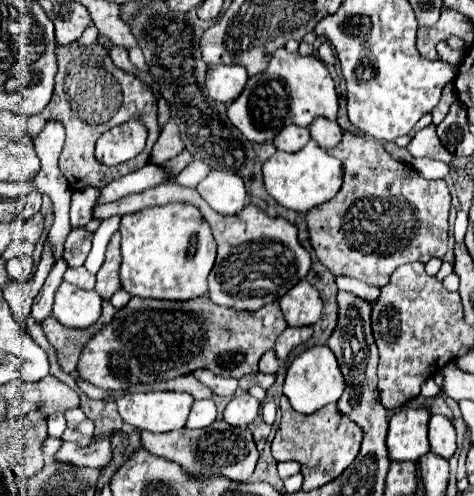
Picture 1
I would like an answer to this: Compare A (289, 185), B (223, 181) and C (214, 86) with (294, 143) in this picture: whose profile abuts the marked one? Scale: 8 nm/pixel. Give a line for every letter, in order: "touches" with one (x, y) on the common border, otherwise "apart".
A: touches (296, 150)
B: apart
C: apart

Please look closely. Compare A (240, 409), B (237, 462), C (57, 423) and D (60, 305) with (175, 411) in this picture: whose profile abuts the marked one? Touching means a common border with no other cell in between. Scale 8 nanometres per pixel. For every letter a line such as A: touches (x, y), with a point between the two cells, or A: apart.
A: apart
B: touches (163, 432)
C: apart
D: apart

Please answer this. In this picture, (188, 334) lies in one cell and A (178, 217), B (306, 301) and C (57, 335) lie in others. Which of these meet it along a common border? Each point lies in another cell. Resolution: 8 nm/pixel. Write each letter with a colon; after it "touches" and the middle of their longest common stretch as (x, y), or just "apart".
A: touches (169, 299)
B: touches (282, 312)
C: touches (90, 339)

